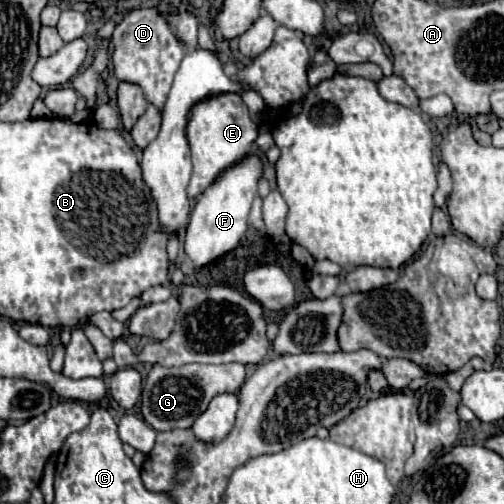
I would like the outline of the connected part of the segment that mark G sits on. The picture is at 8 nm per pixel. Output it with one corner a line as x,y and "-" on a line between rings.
223,363
223,365
181,365
181,367
163,367
163,365
153,365
153,369
147,375
145,387
143,387
143,397
141,397
141,413
145,421
155,429
155,431
171,431
171,429
185,429
195,423
195,419
207,409
209,401
219,395
219,393
237,393
241,385
245,383
247,369
243,363

